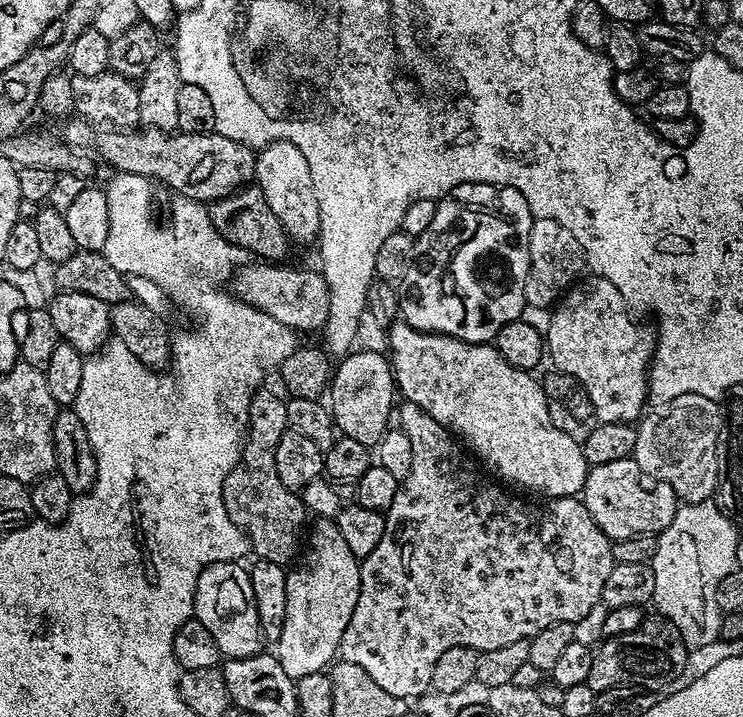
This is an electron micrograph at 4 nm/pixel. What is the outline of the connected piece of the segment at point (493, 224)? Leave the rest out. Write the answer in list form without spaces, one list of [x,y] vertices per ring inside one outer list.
[[[463,184],[454,191],[441,196],[434,218],[430,221],[430,226],[422,230],[420,236],[414,240],[414,254],[412,255],[414,266],[406,270],[404,279],[399,281],[399,319],[403,323],[421,328],[424,332],[437,332],[439,336],[453,336],[462,342],[471,344],[487,344],[495,341],[498,330],[506,326],[506,322],[514,322],[521,319],[525,310],[524,287],[526,286],[526,274],[530,270],[530,230],[532,229],[533,214],[526,198],[518,194],[518,190],[513,188],[502,188],[498,184]]]

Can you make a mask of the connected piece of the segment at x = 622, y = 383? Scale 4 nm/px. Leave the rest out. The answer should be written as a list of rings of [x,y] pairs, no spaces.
[[[595,274],[589,277],[569,288],[551,309],[546,356],[590,396],[599,423],[632,424],[641,419],[648,400],[648,369],[656,351],[656,334],[649,325],[632,321],[630,306],[614,282]]]

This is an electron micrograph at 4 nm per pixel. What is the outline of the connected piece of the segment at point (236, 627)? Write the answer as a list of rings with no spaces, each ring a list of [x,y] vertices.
[[[227,560],[214,562],[198,574],[198,586],[194,590],[194,618],[210,630],[214,642],[218,642],[221,657],[250,658],[262,651],[265,643],[258,622],[258,610],[254,602],[254,586],[247,567],[240,562]]]

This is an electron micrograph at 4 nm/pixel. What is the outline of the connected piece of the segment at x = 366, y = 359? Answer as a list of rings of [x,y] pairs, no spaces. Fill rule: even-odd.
[[[353,350],[337,364],[330,376],[330,411],[339,435],[374,446],[388,431],[388,419],[394,416],[392,392],[394,396],[397,387],[389,357],[384,352]]]

